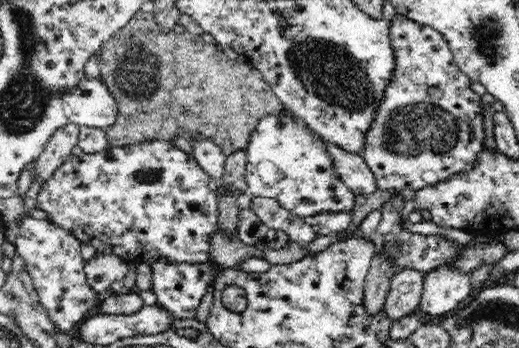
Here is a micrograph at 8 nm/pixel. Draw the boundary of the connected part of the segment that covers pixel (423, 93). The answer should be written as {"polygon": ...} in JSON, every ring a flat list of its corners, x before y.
{"polygon":[[403,16,394,19,390,29,394,44,396,68,394,81,387,86,385,99,378,109,373,127,367,138,362,159,375,173,379,192,409,188,441,186,453,177,470,174,483,161,485,127,480,96,471,89,472,79,456,64,448,41,434,27,412,22]]}

